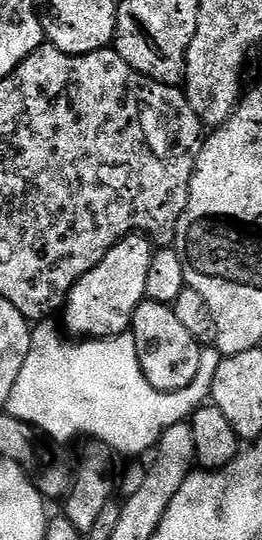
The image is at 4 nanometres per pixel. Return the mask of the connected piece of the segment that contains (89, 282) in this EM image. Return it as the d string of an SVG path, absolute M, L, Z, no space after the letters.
M143 234L126 236L121 243L113 246L113 250L109 250L109 254L105 254L105 258L98 266L79 279L67 293L67 301L61 314L64 331L75 338L98 340L109 336L119 336L128 331L137 306L146 299L145 283L148 281L149 267L152 266L154 257L152 241Z

